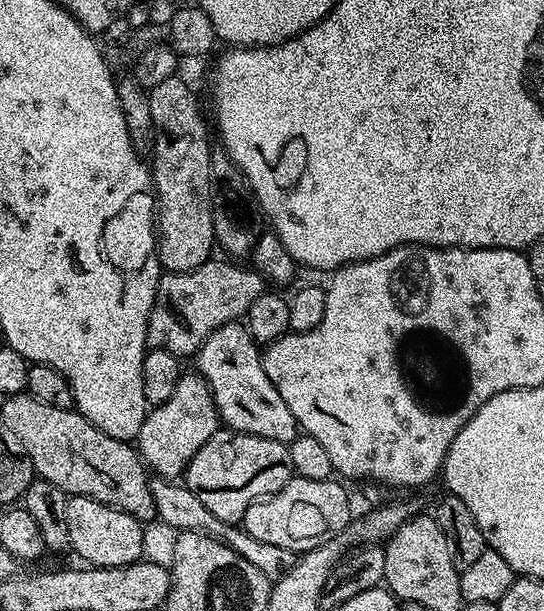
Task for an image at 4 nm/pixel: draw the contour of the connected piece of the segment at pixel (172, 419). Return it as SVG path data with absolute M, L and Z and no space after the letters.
M185 372L179 384L175 384L171 397L156 403L146 413L143 428L139 428L135 439L135 449L156 477L177 480L184 475L191 456L195 456L195 452L199 452L222 426L213 392L205 379L196 372Z

